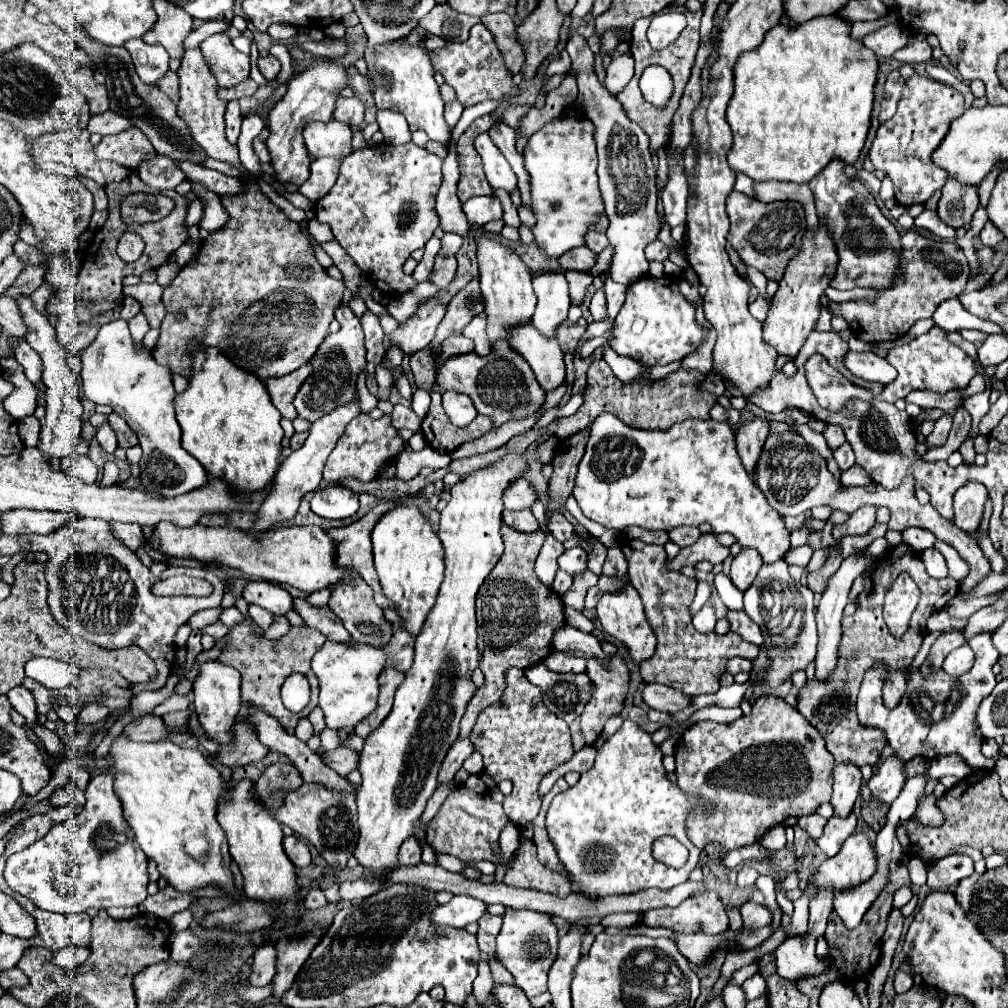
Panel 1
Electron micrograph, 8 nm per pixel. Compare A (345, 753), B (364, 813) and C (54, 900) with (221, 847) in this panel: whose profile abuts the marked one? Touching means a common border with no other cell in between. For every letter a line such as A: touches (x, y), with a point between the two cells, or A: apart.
A: apart
B: apart
C: touches (124, 817)

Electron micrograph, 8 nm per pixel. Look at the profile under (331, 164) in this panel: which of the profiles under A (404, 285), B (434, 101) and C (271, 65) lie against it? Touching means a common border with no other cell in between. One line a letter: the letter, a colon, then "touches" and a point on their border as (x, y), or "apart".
A: touches (332, 185)
B: apart
C: apart

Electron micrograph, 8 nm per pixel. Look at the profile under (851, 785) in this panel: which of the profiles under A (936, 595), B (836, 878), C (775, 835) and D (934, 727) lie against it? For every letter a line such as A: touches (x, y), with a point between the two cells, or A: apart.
A: touches (848, 761)
B: apart
C: apart
D: apart

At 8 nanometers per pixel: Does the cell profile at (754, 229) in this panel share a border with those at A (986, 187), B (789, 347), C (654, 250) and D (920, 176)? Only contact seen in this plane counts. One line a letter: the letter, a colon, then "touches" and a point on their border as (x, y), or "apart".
A: apart
B: touches (794, 257)
C: apart
D: apart

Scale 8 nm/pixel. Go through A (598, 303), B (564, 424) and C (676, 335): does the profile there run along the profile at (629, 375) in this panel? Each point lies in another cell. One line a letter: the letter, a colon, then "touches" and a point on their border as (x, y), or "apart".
A: apart
B: touches (613, 372)
C: touches (622, 355)

